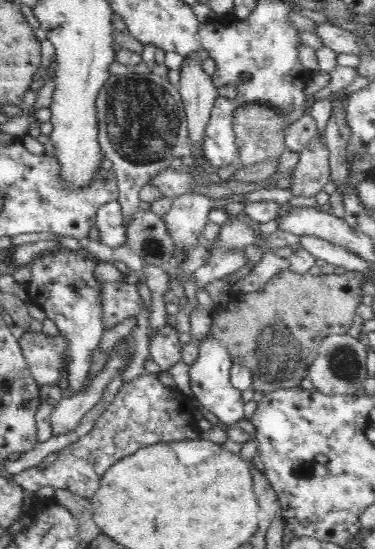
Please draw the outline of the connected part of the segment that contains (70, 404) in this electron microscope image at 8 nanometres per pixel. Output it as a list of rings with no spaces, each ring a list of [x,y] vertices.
[[[112,354],[106,368],[98,376],[88,381],[88,387],[84,392],[79,392],[72,397],[62,398],[52,409],[50,425],[52,435],[57,437],[73,431],[80,424],[81,418],[89,409],[95,407],[106,385],[109,385],[113,373],[123,367],[119,356]]]

